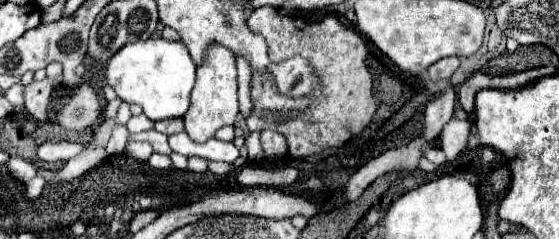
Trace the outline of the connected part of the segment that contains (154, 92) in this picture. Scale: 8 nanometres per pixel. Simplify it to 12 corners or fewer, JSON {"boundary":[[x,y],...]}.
{"boundary":[[181,42],[125,44],[103,76],[147,118],[183,116],[197,64]]}

